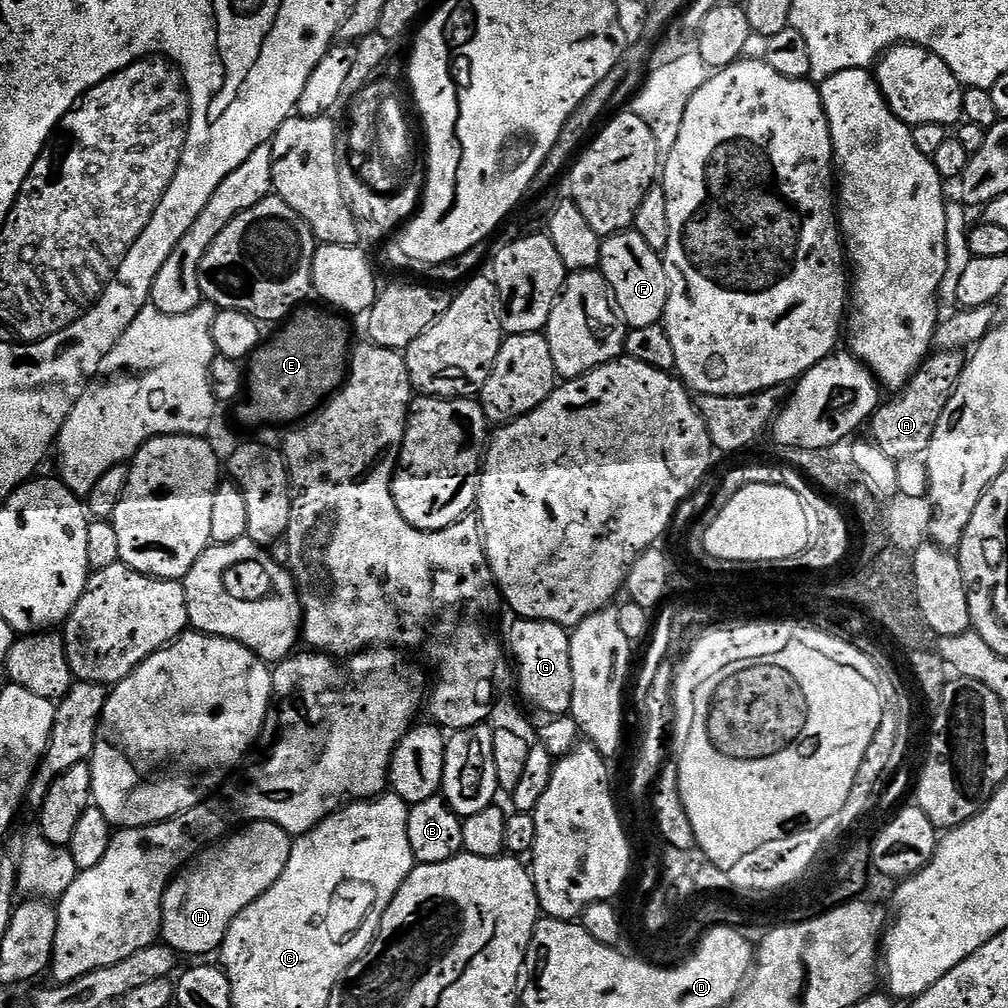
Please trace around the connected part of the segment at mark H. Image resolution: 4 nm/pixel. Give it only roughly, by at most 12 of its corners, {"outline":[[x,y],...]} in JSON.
{"outline":[[253,820],[168,885],[163,943],[215,953],[282,878],[293,843]]}

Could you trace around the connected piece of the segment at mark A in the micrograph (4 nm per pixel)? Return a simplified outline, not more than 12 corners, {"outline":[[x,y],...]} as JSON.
{"outline":[[936,350],[870,421],[897,462],[925,455],[964,372]]}

